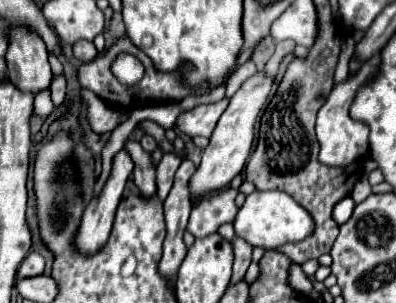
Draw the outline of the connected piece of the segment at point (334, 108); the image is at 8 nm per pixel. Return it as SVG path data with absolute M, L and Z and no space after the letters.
M372 56L372 60L364 62L360 72L354 76L354 78L348 78L346 82L334 86L334 90L330 92L328 100L324 102L324 106L318 110L318 120L316 120L316 138L320 142L320 154L318 154L318 160L326 166L348 166L352 162L356 162L358 158L366 158L368 156L368 126L362 124L362 122L354 122L350 116L348 116L348 110L350 110L350 104L354 100L354 94L356 90L368 82L376 68L378 68L378 62L380 62L380 56Z

